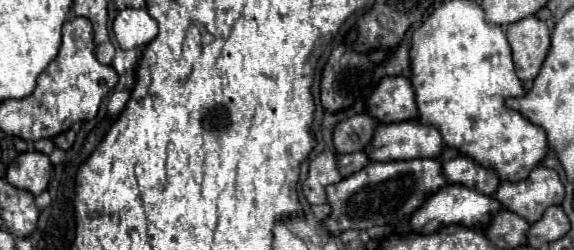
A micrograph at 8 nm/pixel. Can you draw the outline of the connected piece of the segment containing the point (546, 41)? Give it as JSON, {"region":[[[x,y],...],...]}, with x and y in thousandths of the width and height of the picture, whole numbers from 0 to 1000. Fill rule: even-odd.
{"region":[[[915,64],[904,88],[883,104],[883,160],[894,200],[897,288],[908,328],[925,328],[953,224],[960,184],[960,120],[953,88],[939,80],[936,64]]]}

